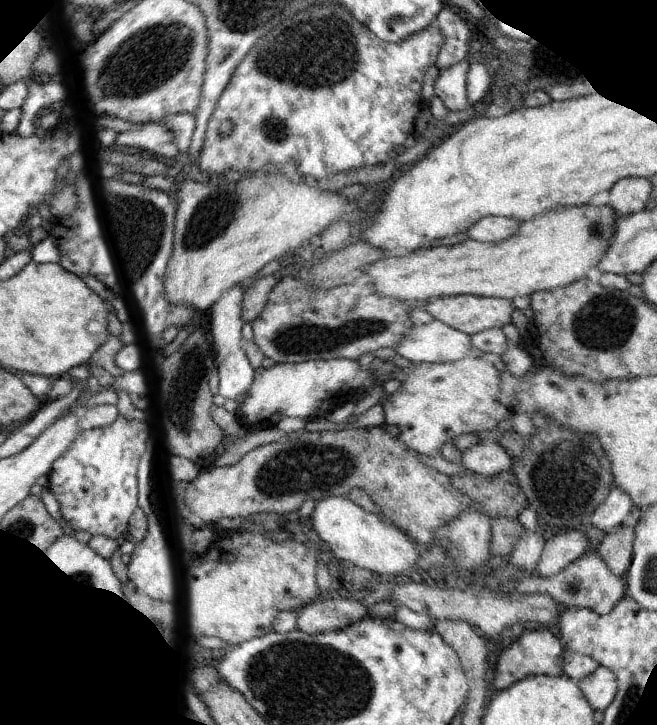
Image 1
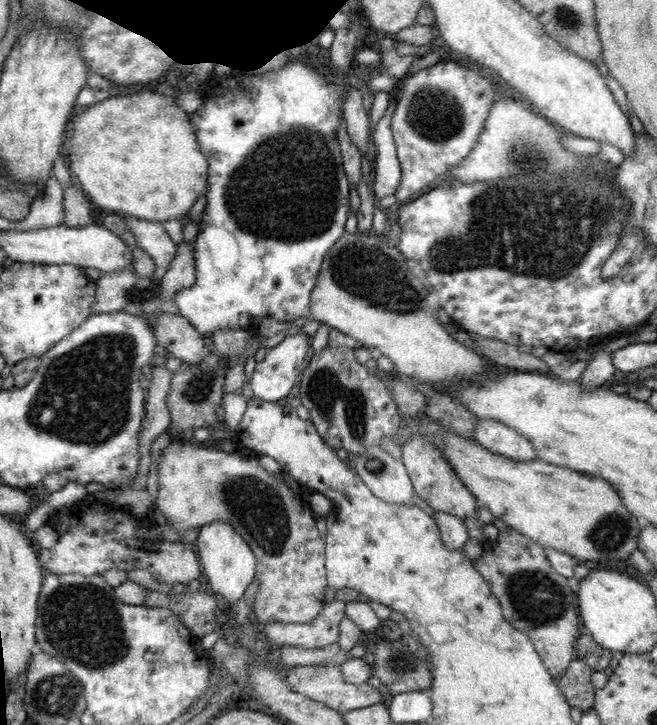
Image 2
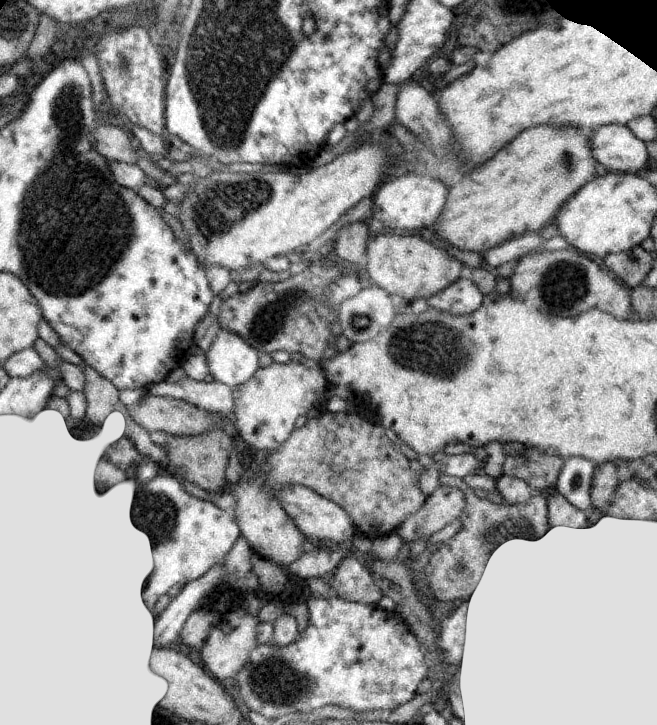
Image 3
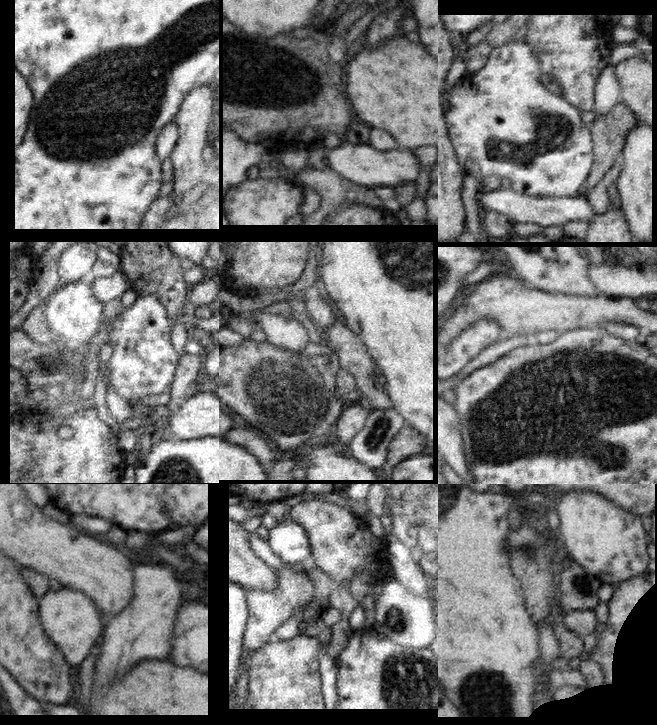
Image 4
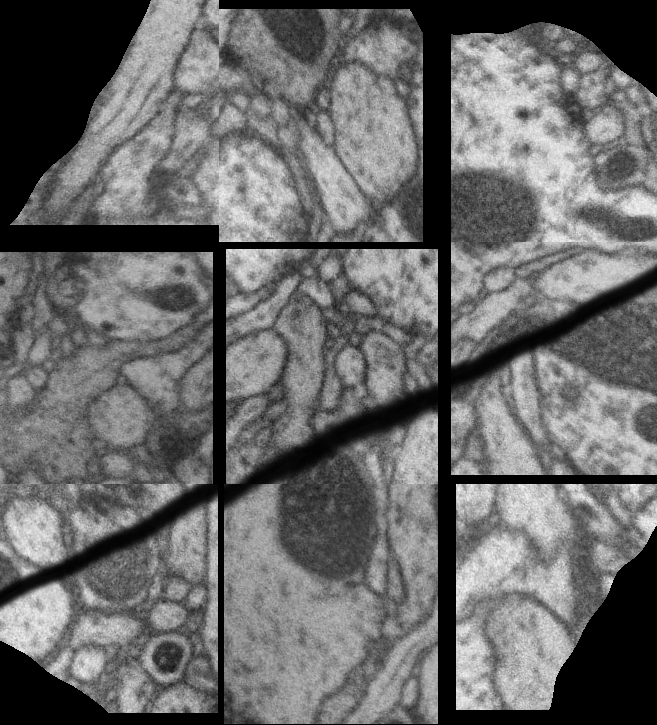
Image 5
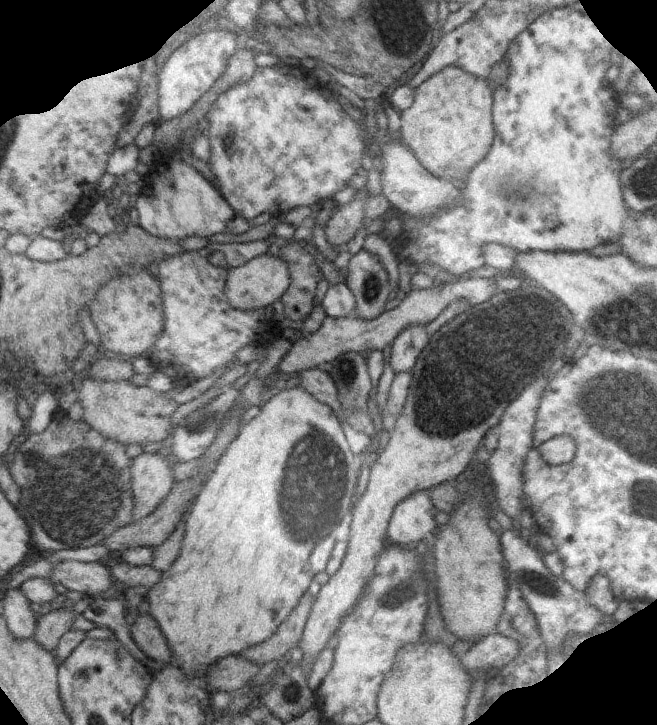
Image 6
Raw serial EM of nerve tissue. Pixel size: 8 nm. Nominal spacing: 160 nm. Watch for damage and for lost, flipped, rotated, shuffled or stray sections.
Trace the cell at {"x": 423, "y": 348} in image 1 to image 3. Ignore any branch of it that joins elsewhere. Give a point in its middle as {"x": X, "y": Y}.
{"x": 361, "y": 318}

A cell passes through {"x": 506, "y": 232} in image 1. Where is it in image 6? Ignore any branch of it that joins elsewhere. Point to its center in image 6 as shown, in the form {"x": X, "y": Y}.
{"x": 412, "y": 520}

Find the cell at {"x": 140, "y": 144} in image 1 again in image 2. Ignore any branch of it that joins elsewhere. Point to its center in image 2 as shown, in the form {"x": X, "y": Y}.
{"x": 387, "y": 169}

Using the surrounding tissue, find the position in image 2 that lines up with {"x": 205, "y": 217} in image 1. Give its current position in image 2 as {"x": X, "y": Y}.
{"x": 353, "y": 254}

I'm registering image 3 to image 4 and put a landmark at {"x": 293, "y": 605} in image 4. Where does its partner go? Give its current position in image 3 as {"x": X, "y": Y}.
{"x": 284, "y": 395}

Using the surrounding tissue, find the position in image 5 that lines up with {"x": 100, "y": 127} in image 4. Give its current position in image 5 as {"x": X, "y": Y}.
{"x": 468, "y": 234}

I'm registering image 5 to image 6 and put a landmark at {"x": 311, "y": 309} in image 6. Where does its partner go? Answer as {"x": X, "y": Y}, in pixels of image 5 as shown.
{"x": 323, "y": 376}

